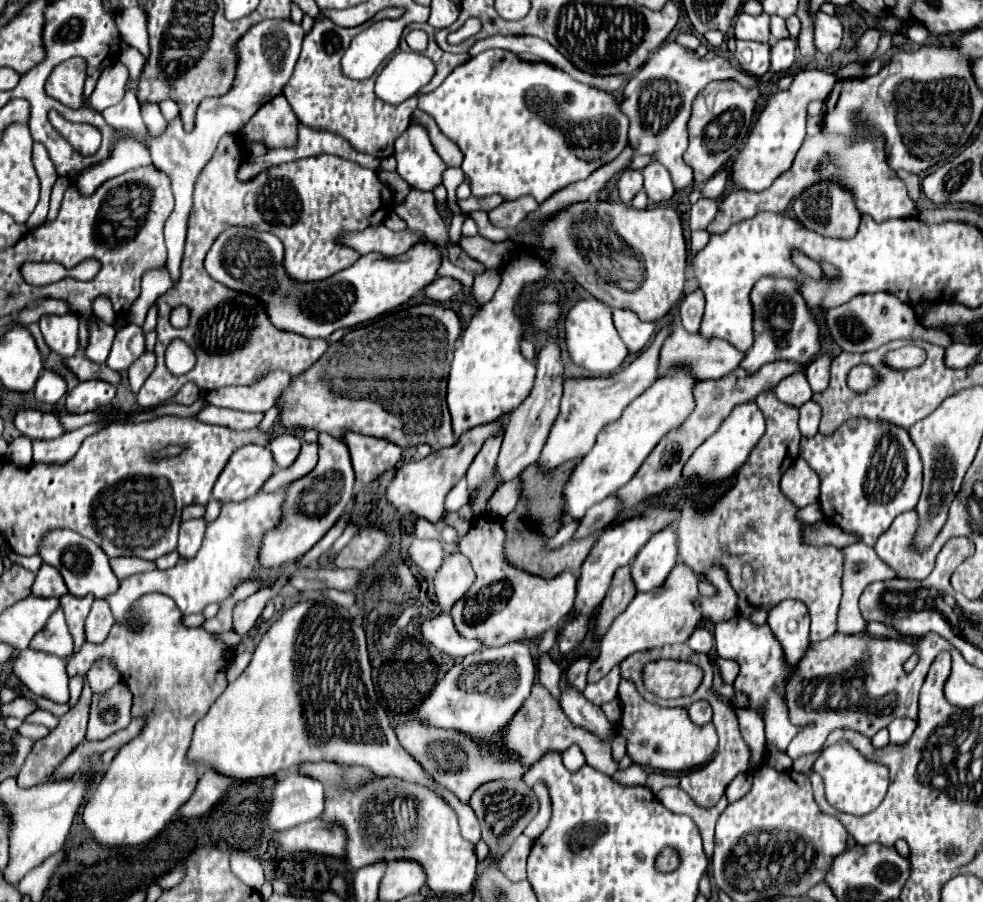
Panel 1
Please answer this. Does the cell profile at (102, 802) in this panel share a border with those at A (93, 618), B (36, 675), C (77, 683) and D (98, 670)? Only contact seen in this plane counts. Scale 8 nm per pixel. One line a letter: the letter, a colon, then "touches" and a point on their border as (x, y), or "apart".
A: touches (104, 639)
B: touches (66, 669)
C: touches (78, 674)
D: touches (110, 662)

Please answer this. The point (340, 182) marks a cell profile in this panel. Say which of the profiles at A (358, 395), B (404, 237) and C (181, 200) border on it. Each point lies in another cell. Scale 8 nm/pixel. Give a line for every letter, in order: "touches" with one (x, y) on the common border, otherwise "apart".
A: touches (312, 363)
B: touches (354, 231)
C: touches (192, 203)

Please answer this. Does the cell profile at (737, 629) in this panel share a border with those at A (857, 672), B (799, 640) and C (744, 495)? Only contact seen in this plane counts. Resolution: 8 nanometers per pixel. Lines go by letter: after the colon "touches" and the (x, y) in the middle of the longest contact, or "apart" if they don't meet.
A: touches (786, 710)
B: touches (779, 646)
C: touches (750, 621)

